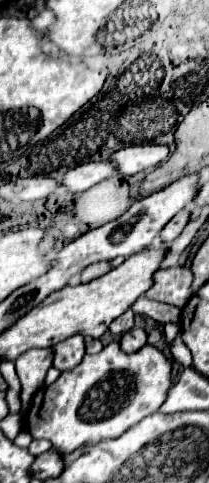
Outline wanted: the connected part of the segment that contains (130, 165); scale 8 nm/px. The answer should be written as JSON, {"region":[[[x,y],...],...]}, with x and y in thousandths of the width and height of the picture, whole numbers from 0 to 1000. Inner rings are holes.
{"region":[[[646,298],[560,311],[522,331],[550,331],[550,348],[569,348],[569,360],[627,364],[675,352],[732,348],[770,340],[809,319],[799,302],[761,298]]]}

